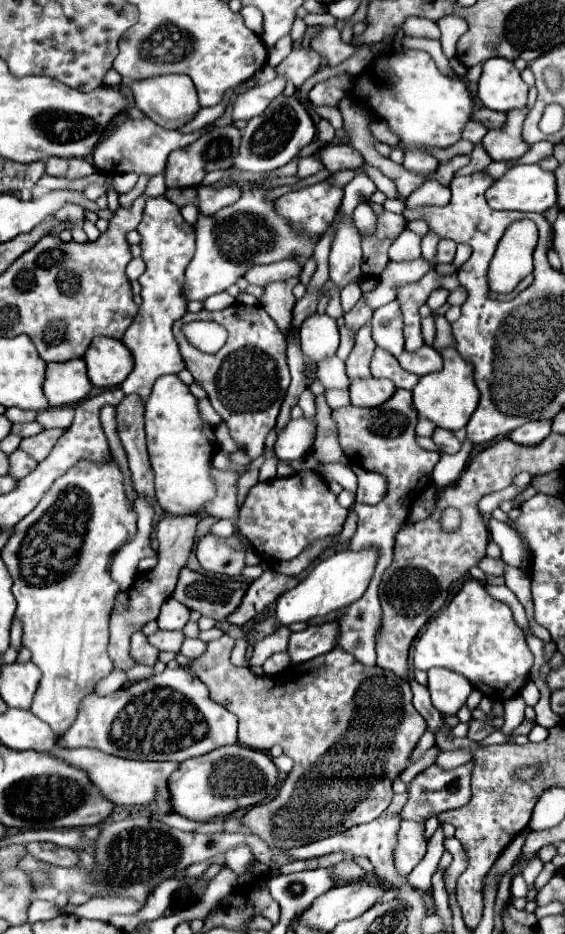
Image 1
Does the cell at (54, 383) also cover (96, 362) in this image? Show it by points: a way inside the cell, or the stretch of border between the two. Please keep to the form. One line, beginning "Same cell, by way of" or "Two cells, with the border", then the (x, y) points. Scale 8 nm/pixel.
Two cells, with the border (83, 358), (83, 360), (86, 362), (88, 379), (90, 379), (90, 381), (92, 382), (94, 390)

